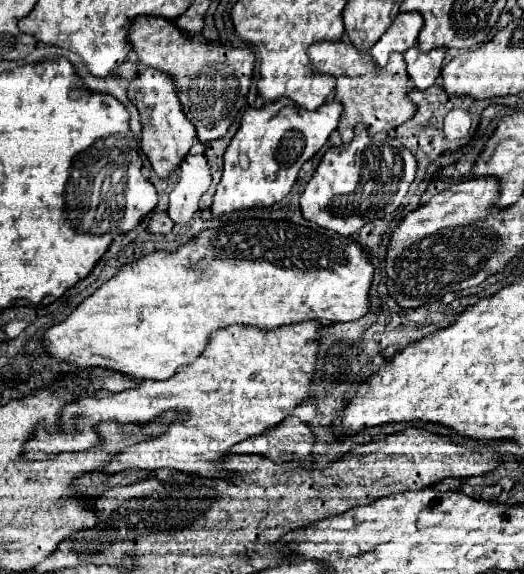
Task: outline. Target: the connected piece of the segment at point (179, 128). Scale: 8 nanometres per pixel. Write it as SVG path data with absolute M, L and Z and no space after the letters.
M146 68L140 70L140 74L128 84L128 100L138 108L142 116L142 150L148 156L154 172L164 178L170 176L184 156L188 154L196 132L194 124L184 116L178 96L176 96L176 86L172 82L172 76L166 76L166 72L160 72L156 68Z

